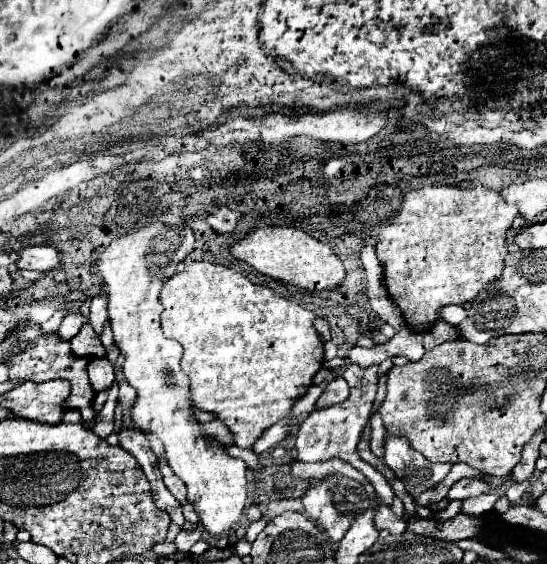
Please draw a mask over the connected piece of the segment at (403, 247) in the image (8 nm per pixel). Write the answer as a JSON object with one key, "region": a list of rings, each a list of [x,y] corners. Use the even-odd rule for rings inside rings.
{"region":[[[421,187],[409,191],[403,199],[401,211],[391,221],[391,225],[381,231],[375,247],[377,257],[383,263],[385,287],[391,299],[399,305],[407,325],[415,329],[427,329],[439,321],[439,311],[445,305],[463,305],[473,301],[485,285],[497,281],[507,255],[505,233],[517,215],[519,209],[515,205],[505,203],[499,191],[487,187]]]}

